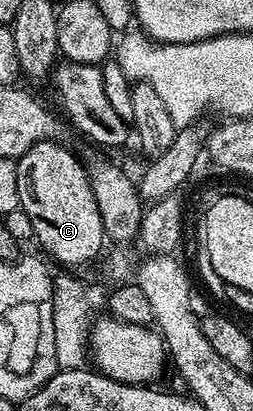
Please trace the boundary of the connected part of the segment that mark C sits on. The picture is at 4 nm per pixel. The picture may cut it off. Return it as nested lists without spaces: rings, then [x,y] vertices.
[[[48,141],[33,145],[33,149],[29,149],[21,158],[17,160],[17,197],[22,211],[29,213],[29,221],[33,221],[33,229],[35,230],[35,239],[40,243],[53,258],[59,263],[64,263],[64,268],[79,269],[82,263],[87,263],[90,259],[95,259],[99,255],[99,250],[105,244],[105,236],[103,233],[103,222],[101,221],[101,209],[97,209],[97,197],[93,197],[93,189],[91,188],[91,177],[86,166],[82,167],[79,164],[79,159],[67,147],[62,147],[64,144],[59,141]]]

